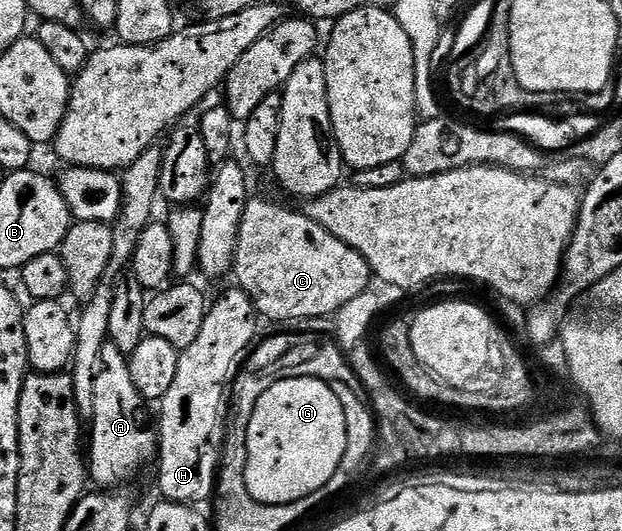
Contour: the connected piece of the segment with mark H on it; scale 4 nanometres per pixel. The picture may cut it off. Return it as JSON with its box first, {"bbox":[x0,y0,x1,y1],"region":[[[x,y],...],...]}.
{"bbox":[156,287,256,506],"region":[[[241,287],[233,288],[215,301],[213,298],[206,310],[204,327],[200,327],[200,335],[196,335],[196,343],[179,352],[176,379],[172,379],[172,387],[168,387],[160,402],[162,418],[156,421],[159,435],[156,470],[158,489],[167,501],[197,506],[198,501],[209,502],[214,495],[224,448],[222,404],[225,401],[227,404],[228,386],[239,372],[244,354],[256,341],[254,301]]]}

